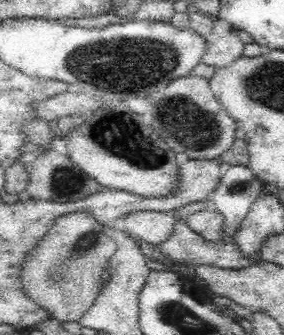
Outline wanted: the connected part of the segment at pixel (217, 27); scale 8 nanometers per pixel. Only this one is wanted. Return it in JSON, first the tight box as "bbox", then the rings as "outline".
{"bbox":[202,18,244,68],"outline":[[[213,18],[212,32],[206,36],[206,41],[208,52],[202,62],[210,66],[224,68],[243,56],[244,43],[238,38],[236,29],[224,19]]]}

